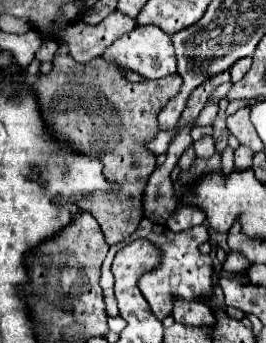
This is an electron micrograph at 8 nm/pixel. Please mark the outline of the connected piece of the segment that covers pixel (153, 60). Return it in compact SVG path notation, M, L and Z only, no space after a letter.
M153 24L137 26L137 28L133 28L133 32L119 36L109 48L105 48L101 58L115 62L119 66L131 68L131 70L143 74L147 80L157 80L157 78L163 78L163 76L177 72L177 58L175 58L171 38L159 26L153 26Z

